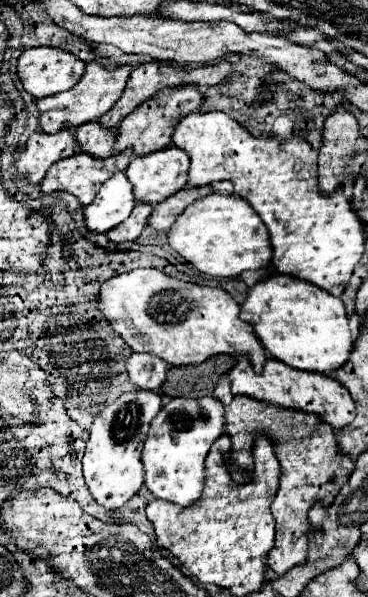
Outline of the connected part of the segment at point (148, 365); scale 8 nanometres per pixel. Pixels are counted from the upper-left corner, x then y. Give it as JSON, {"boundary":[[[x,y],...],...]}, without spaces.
{"boundary":[[[132,353],[132,357],[126,361],[126,371],[132,379],[132,383],[138,389],[160,389],[160,385],[166,381],[168,363],[152,353]]]}

